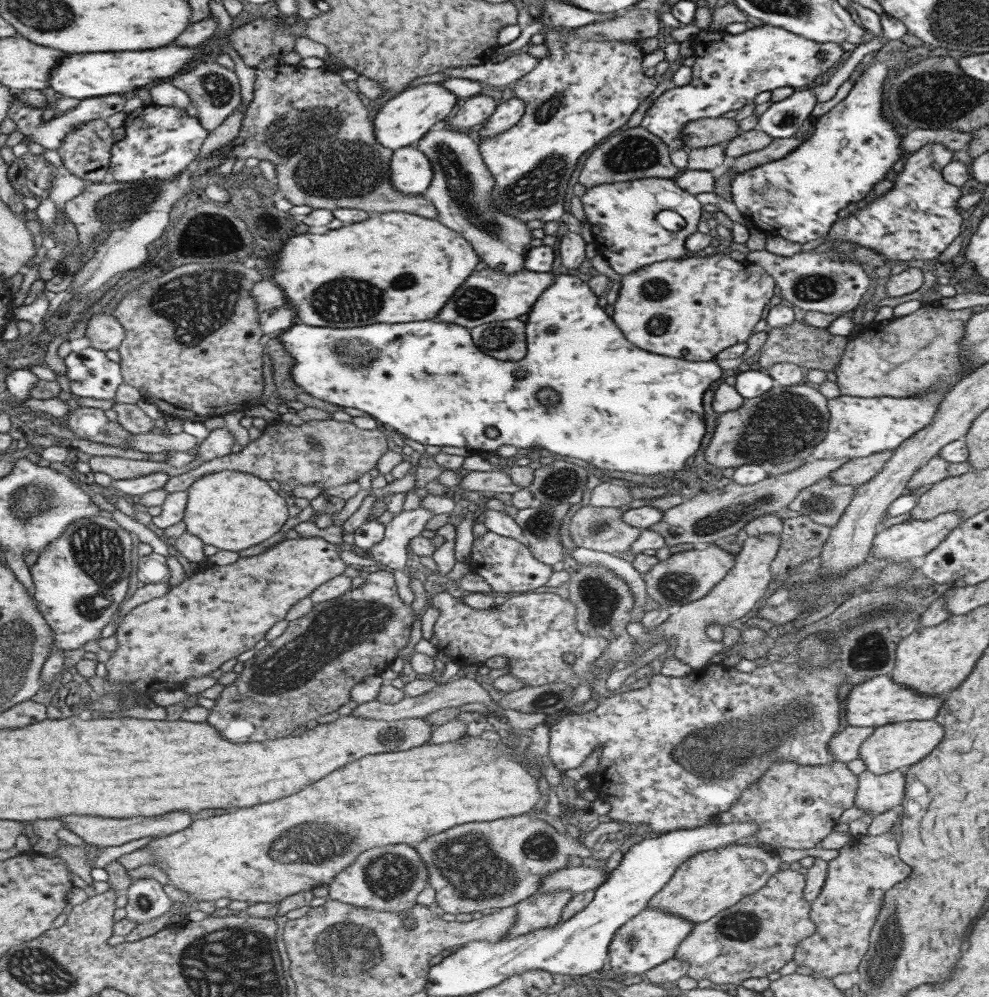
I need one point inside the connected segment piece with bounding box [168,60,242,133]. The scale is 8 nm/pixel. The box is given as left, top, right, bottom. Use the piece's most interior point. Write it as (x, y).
(214, 90)

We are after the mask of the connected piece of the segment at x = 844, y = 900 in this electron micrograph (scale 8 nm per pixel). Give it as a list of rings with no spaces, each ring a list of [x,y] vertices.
[[[890,831],[879,835],[853,836],[852,840],[839,850],[838,856],[828,861],[826,884],[810,908],[810,919],[816,926],[815,932],[797,944],[793,956],[797,966],[808,966],[812,972],[830,978],[858,970],[860,962],[868,952],[870,931],[874,928],[876,917],[881,911],[886,891],[891,889],[894,884],[902,882],[904,878],[908,878],[910,872],[912,872],[912,868],[908,864],[904,864],[899,856],[899,843],[896,835]]]

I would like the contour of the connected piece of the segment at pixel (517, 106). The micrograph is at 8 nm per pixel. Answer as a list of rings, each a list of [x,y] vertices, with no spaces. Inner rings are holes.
[[[516,97],[499,103],[492,116],[488,119],[488,124],[480,129],[478,136],[480,139],[498,137],[500,134],[510,130],[510,128],[517,126],[525,110],[526,104]]]

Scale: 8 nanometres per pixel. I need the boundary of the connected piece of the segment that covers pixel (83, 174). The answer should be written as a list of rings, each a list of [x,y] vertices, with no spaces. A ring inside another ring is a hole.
[[[98,118],[80,126],[66,138],[66,141],[57,149],[63,161],[63,171],[73,174],[90,184],[108,178],[113,140],[113,130],[105,119]]]

